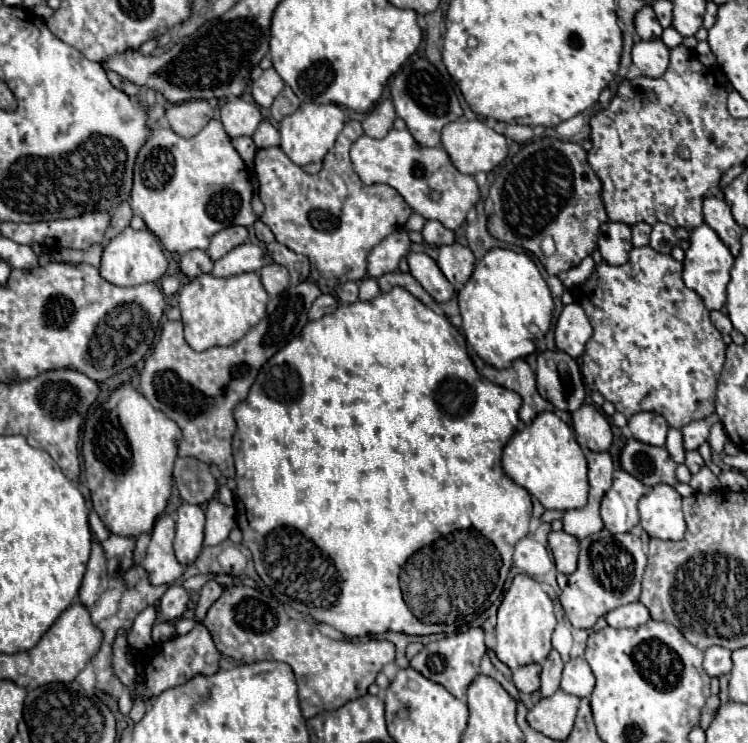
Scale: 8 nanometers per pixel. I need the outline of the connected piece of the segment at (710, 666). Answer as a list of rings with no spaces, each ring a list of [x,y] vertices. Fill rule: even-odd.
[[[710,647],[704,651],[704,669],[710,677],[722,677],[732,671],[732,651],[724,647]]]

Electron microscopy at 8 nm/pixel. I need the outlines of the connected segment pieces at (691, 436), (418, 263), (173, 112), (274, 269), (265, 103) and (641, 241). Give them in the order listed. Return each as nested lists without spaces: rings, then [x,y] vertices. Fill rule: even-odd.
[[[716,415],[714,417],[708,417],[708,419],[692,421],[690,425],[682,427],[684,447],[690,451],[690,449],[698,449],[702,443],[706,443],[708,437],[710,437],[710,427],[712,427],[714,421],[716,421]]]
[[[410,253],[408,265],[410,273],[438,303],[450,301],[450,297],[454,295],[454,287],[450,285],[450,281],[446,281],[446,277],[442,277],[442,271],[432,257],[428,257],[426,253]]]
[[[186,101],[166,109],[166,121],[180,137],[194,137],[210,119],[214,117],[214,109],[208,101]]]
[[[270,263],[270,265],[262,267],[260,279],[262,279],[262,285],[264,285],[264,289],[268,291],[270,297],[286,291],[288,285],[290,285],[290,275],[288,275],[286,267],[276,265],[276,263]]]
[[[274,67],[266,69],[258,81],[252,83],[252,97],[260,107],[270,107],[274,97],[284,89],[282,77],[276,73]]]
[[[636,223],[632,227],[632,243],[634,247],[644,247],[650,241],[650,225],[648,223]]]

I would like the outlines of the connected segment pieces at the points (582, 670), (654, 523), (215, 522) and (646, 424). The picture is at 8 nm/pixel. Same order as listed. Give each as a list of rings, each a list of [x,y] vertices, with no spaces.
[[[582,657],[570,659],[564,665],[562,691],[570,693],[570,695],[576,695],[576,697],[588,697],[592,693],[594,685],[596,685],[594,673],[592,673],[590,665]]]
[[[656,485],[638,503],[640,525],[650,537],[680,541],[686,531],[682,497],[670,485]]]
[[[218,499],[208,503],[206,511],[206,535],[204,545],[218,545],[228,539],[230,529],[236,525],[236,509],[232,505],[224,505]]]
[[[640,411],[628,419],[628,427],[632,435],[648,445],[664,445],[666,443],[666,433],[668,433],[668,423],[662,415],[658,413],[648,413]]]

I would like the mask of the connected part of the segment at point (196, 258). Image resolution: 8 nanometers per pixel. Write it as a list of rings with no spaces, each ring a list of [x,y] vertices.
[[[188,251],[180,259],[180,269],[188,279],[194,279],[202,273],[210,273],[214,267],[212,259],[206,255],[206,251]]]

